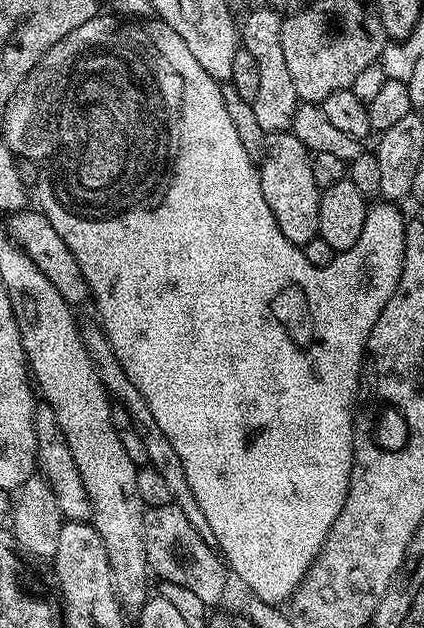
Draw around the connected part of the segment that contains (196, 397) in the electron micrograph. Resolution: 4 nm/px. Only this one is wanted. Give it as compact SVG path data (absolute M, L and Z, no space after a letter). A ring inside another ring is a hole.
M158 19L146 22L147 38L157 47L161 59L181 75L183 98L181 99L181 115L179 116L179 143L175 150L173 176L169 180L169 191L162 201L154 207L131 209L127 212L131 221L123 221L123 229L115 229L115 237L99 237L99 229L91 229L91 219L83 227L83 237L75 237L75 221L67 221L65 211L59 213L53 203L57 203L57 195L53 191L40 199L38 212L42 213L49 223L53 223L53 231L61 235L73 251L73 259L81 267L81 275L87 280L91 292L90 300L95 301L95 309L99 312L103 334L109 339L111 349L117 355L125 375L145 395L145 403L149 403L149 411L153 411L153 419L157 419L161 431L165 431L165 439L173 443L173 451L177 451L181 459L181 467L185 467L185 479L189 479L189 487L193 487L193 496L205 514L205 520L215 536L214 544L230 572L235 573L244 581L250 592L261 599L272 603L286 602L295 593L295 589L303 582L303 576L311 569L311 564L319 558L325 539L337 519L341 515L341 507L345 507L345 495L351 486L351 468L355 465L355 423L357 420L357 402L361 397L361 378L365 373L365 354L367 340L373 331L371 309L379 309L379 301L390 299L387 285L394 289L399 286L395 278L395 247L405 247L405 227L407 221L398 204L372 204L365 215L365 227L357 235L357 243L352 249L344 249L347 261L339 257L339 269L329 266L307 269L309 259L299 261L303 254L302 248L293 253L293 246L285 235L281 235L281 227L277 227L277 219L273 219L273 211L269 211L269 203L265 203L261 191L259 167L255 160L245 151L237 130L233 127L233 119L229 119L229 110L225 108L225 99L221 95L221 84L197 63L197 58L189 52L189 47L169 23Z

